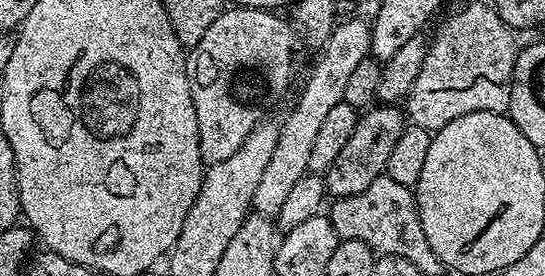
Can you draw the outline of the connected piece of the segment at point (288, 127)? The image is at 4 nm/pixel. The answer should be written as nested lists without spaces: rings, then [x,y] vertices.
[[[347,18],[344,22],[343,19],[336,21],[331,34],[322,42],[318,50],[319,59],[316,60],[315,67],[312,68],[311,75],[308,76],[307,83],[304,84],[303,91],[295,102],[295,110],[288,112],[287,119],[282,119],[277,136],[277,148],[273,148],[273,157],[265,168],[265,176],[261,176],[261,184],[257,184],[257,192],[251,201],[256,214],[278,215],[279,209],[285,204],[285,196],[289,196],[293,184],[297,184],[297,180],[301,180],[304,174],[308,173],[309,152],[313,152],[313,143],[317,132],[321,129],[321,124],[325,121],[325,115],[338,102],[343,101],[345,88],[349,85],[349,79],[357,69],[357,64],[361,64],[361,60],[365,60],[371,53],[371,22],[363,18]]]

